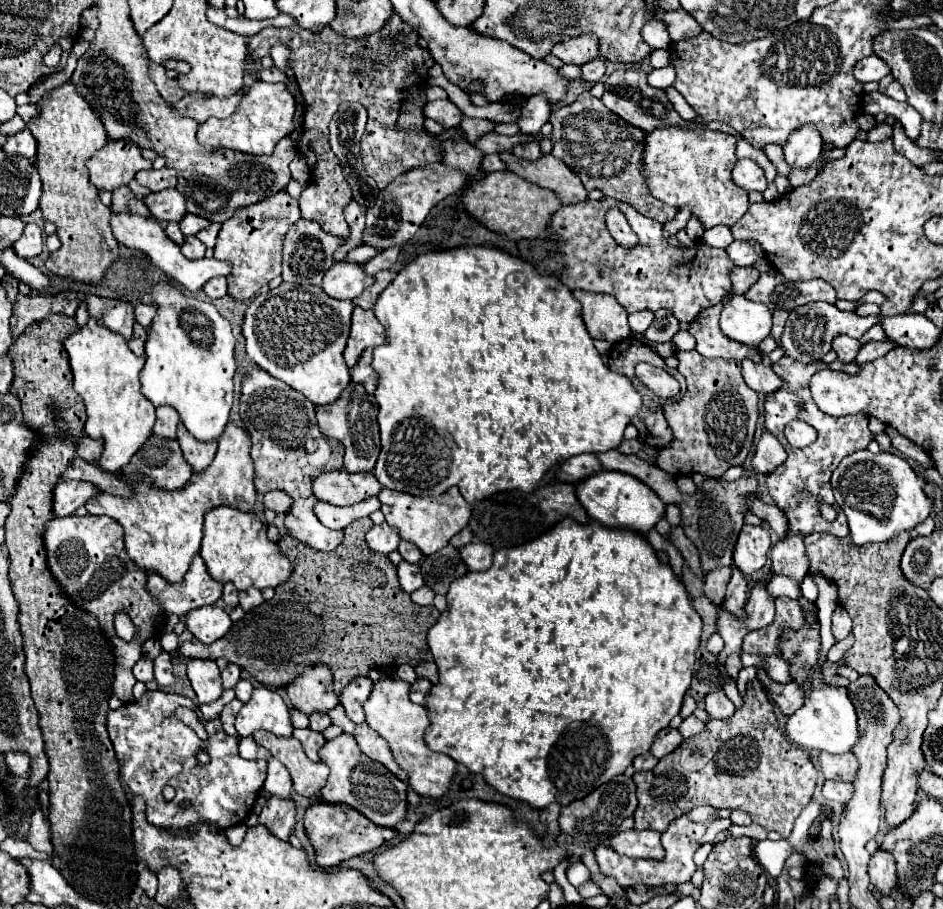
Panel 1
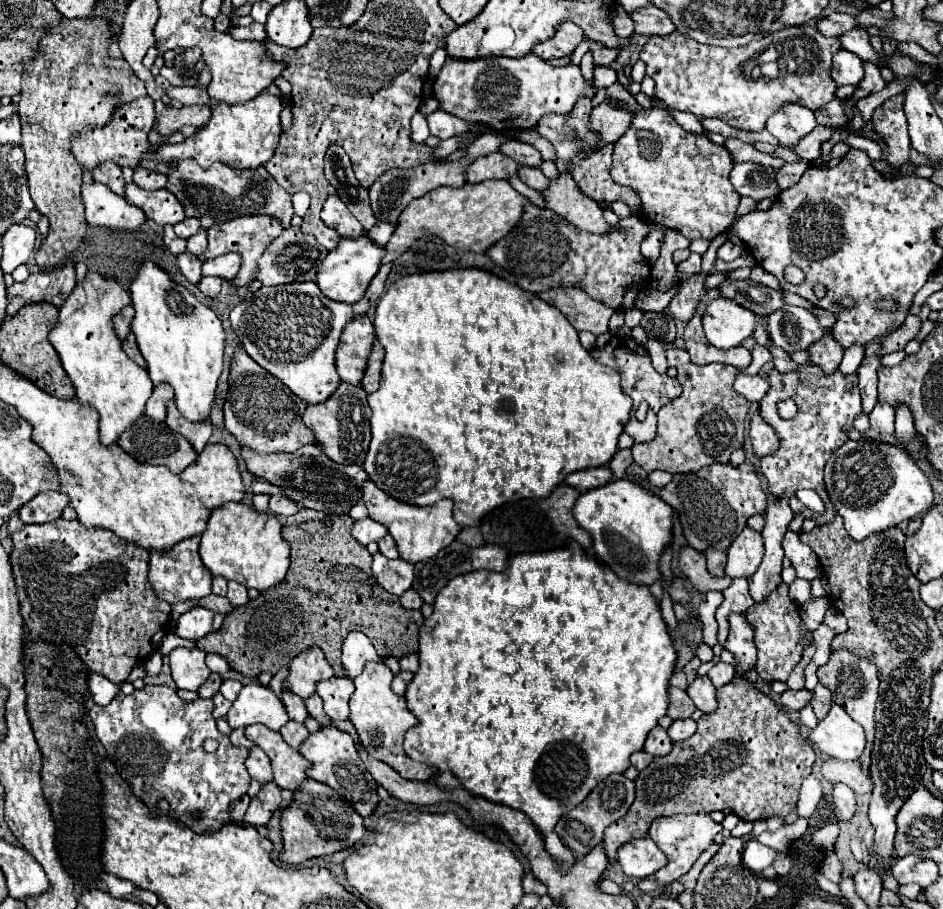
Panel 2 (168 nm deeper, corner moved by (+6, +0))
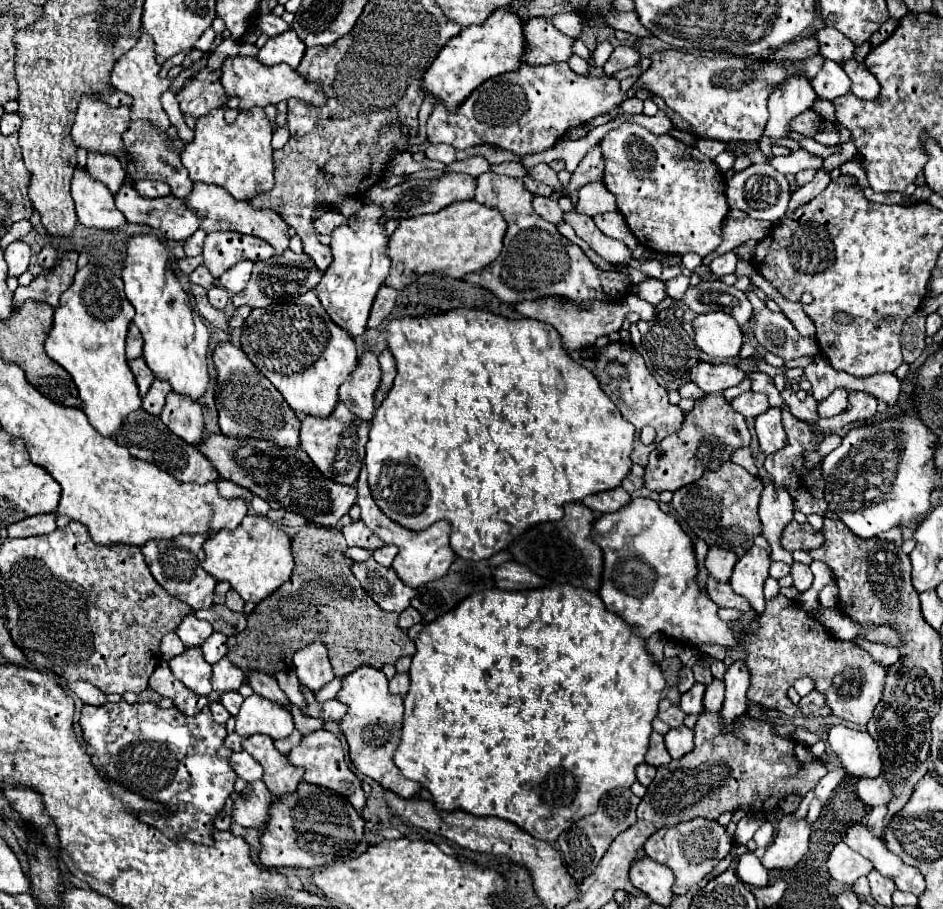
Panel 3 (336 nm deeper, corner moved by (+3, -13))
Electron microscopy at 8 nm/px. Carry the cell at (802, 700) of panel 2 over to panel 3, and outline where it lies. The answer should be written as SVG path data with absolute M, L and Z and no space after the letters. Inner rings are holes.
M813 690L809 696L801 698L799 708L801 708L803 716L809 716L809 718L811 716L829 716L831 714L831 710L825 702L825 696L819 690Z

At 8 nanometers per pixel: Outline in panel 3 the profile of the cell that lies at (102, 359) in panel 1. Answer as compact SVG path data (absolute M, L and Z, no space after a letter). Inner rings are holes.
M85 264L73 276L69 290L61 294L61 304L55 308L53 326L43 344L47 356L71 374L83 400L83 412L103 436L113 436L123 418L141 408L141 396L125 358L125 336L133 314L135 310L123 294L123 280L109 270Z

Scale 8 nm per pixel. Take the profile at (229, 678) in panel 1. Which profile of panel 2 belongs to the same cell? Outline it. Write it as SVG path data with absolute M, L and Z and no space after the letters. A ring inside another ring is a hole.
M212 673L210 679L198 689L198 695L200 697L214 697L220 691L220 685L222 685L222 677L218 673Z

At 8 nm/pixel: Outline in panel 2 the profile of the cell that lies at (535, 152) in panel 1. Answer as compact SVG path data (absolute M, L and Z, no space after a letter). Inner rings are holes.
M520 165L518 167L518 177L532 189L546 189L548 187L548 179L544 177L544 173L540 171L540 167L528 167L528 165Z

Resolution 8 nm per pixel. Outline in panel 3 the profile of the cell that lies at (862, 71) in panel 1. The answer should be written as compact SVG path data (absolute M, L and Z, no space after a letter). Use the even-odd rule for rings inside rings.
M825 60L825 66L811 78L811 86L819 98L833 100L851 90L851 80L839 66L839 62Z

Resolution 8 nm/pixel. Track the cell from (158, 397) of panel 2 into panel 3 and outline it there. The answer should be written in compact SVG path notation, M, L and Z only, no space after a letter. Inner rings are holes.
M155 378L153 380L153 386L149 388L149 392L145 394L143 398L143 406L149 414L153 416L159 416L163 406L165 406L165 396L171 392L171 386L169 382L161 382L161 378Z

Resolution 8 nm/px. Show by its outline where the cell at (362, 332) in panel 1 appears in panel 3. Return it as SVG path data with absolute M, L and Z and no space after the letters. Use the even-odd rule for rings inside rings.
M365 352L353 370L351 378L339 388L339 400L349 406L349 412L365 422L373 420L375 414L375 390L379 386L381 370L377 356Z

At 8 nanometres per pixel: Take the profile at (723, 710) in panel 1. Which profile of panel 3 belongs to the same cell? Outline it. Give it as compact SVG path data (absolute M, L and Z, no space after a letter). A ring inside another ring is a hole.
M693 684L693 686L681 696L679 708L681 708L685 714L701 714L701 712L703 712L703 692L705 692L705 686L703 686L703 684Z

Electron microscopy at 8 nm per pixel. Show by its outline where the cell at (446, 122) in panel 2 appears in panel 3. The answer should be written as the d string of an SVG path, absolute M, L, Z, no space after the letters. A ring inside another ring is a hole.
M429 144L427 150L425 150L425 156L429 160L437 160L437 162L443 162L443 164L451 164L455 160L453 156L453 146L445 146L445 144Z

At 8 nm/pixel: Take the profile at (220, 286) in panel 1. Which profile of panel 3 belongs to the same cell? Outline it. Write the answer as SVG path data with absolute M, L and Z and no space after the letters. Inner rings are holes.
M213 286L213 288L209 290L209 302L211 302L215 308L223 310L223 308L227 306L227 302L229 302L229 292L225 292L221 286Z

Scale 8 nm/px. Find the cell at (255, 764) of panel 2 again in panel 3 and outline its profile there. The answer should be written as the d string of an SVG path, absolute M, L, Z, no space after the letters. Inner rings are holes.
M245 750L241 752L231 752L229 756L229 766L233 766L233 772L243 778L245 782L253 782L253 780L261 780L263 778L263 768L257 764L255 758L251 758L251 754L247 754Z

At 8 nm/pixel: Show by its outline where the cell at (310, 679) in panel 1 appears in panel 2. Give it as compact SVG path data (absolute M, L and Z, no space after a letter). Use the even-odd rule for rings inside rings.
M308 649L294 657L290 663L290 673L286 677L288 691L294 695L300 695L302 699L308 699L316 693L316 685L324 679L330 679L334 675L332 667L328 665L324 653L320 649Z

